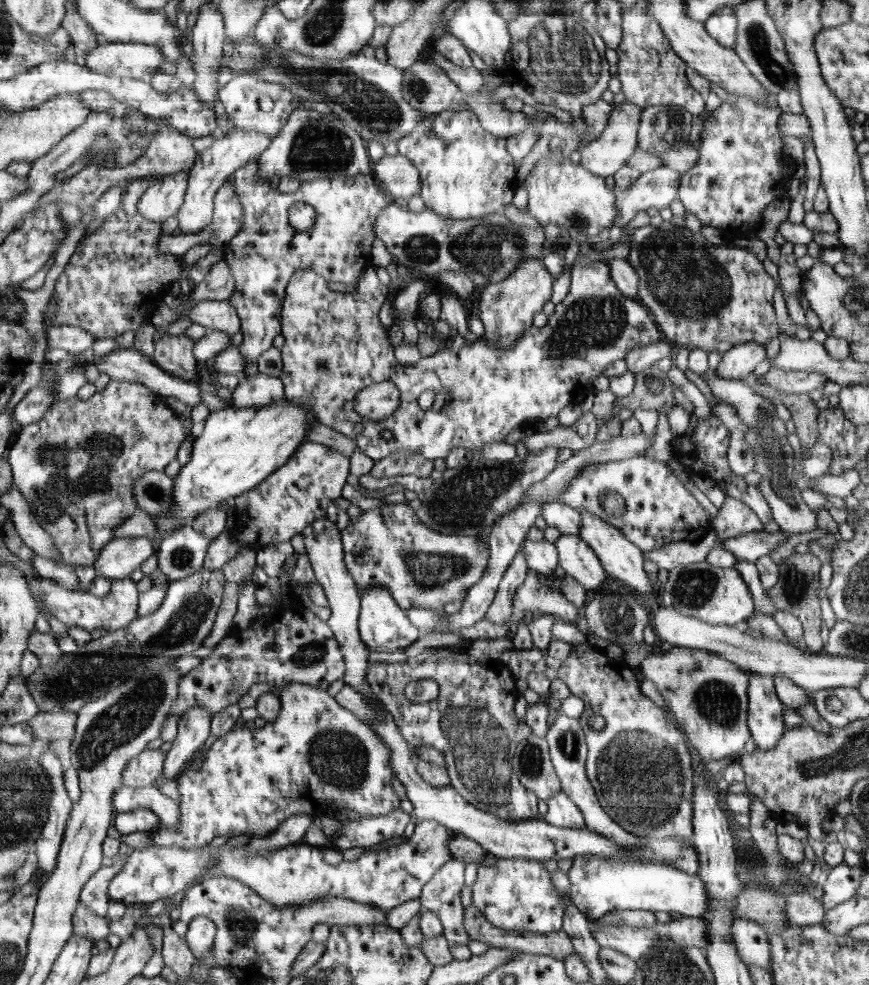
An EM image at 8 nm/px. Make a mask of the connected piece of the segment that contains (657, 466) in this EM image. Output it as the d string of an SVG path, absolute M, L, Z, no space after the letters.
M644 454L624 460L612 460L610 462L601 462L600 464L589 464L588 466L585 466L580 471L580 474L576 478L573 478L572 482L569 482L567 489L559 495L559 498L555 498L554 501L558 500L568 506L571 506L573 509L578 510L580 514L582 511L586 511L599 516L602 520L608 521L610 524L615 525L615 527L619 529L619 531L623 533L629 541L632 541L632 544L639 545L639 547L644 551L658 550L658 548L670 543L694 543L700 541L700 538L710 531L710 514L708 514L708 512L706 512L706 510L698 504L698 500L696 500L690 492L686 492L684 484L680 484L680 480L678 480L678 478L676 478L670 470L668 470L666 462L656 461L655 459L645 457Z

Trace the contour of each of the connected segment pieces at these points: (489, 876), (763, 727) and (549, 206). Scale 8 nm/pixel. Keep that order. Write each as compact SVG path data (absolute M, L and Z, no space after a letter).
M522 858L498 859L495 864L489 867L479 865L476 880L471 889L473 890L474 907L484 914L486 920L489 920L496 928L542 934L562 930L565 902L555 889L555 885L552 884L552 874L546 870L541 861Z
M749 674L750 687L747 697L750 698L748 725L754 742L760 750L772 750L782 738L784 730L784 712L782 701L774 692L774 684L768 682L764 675Z
M542 159L535 168L529 172L529 175L524 180L523 184L518 184L525 187L528 194L528 204L524 212L534 217L541 227L546 225L556 225L557 227L565 228L571 239L578 243L583 243L588 238L596 237L601 232L612 232L614 220L618 217L616 210L616 196L608 186L606 186L605 178L594 176L594 173L588 172L582 166L576 166L568 159Z

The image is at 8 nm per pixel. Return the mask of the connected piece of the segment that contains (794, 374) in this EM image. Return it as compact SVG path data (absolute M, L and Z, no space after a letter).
M773 366L759 378L759 381L781 392L798 395L809 393L814 389L822 389L824 384L830 380L821 372L791 371Z

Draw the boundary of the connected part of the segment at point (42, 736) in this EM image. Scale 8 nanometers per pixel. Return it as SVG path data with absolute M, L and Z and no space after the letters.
M62 708L53 712L38 713L28 721L34 731L35 739L56 741L72 740L76 734L77 714L66 712Z

